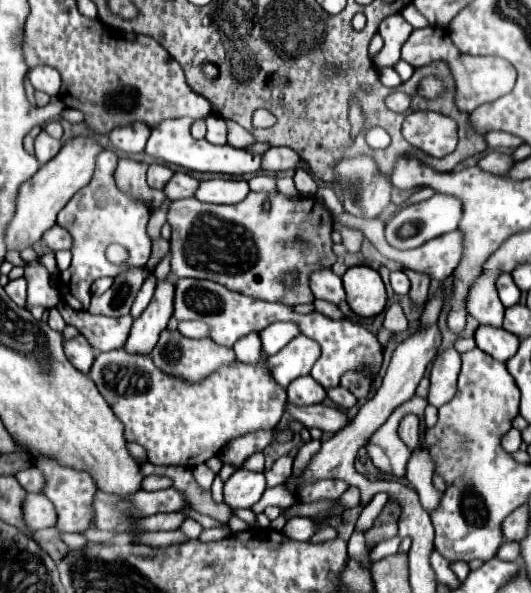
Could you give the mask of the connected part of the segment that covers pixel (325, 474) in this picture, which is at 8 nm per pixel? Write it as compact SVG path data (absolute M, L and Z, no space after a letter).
M432 324L432 326L428 326L424 330L418 330L408 340L404 340L394 350L394 356L390 360L390 366L386 370L382 386L378 388L378 392L374 394L374 398L370 398L368 402L364 402L360 406L358 414L352 418L350 424L346 424L340 432L336 432L332 438L328 438L328 440L322 442L322 450L312 458L312 462L306 468L304 476L308 476L308 480L318 480L318 478L342 478L342 480L346 480L348 484L360 488L360 506L366 506L376 492L384 492L382 484L370 482L362 474L356 472L356 468L354 468L356 454L358 454L358 450L362 446L366 446L366 442L370 440L370 436L388 420L388 416L402 402L406 402L406 400L410 400L414 396L416 386L418 386L420 378L426 372L426 366L434 360L434 356L438 352L438 346L440 346L440 330L438 330L436 324Z

